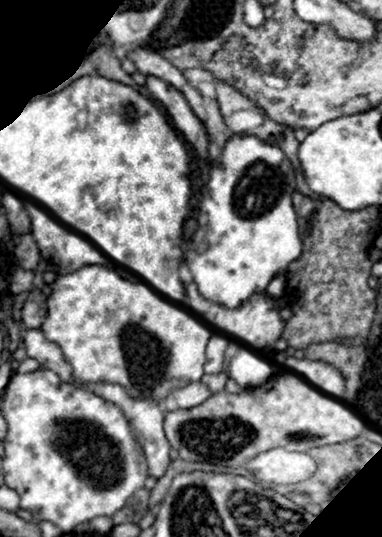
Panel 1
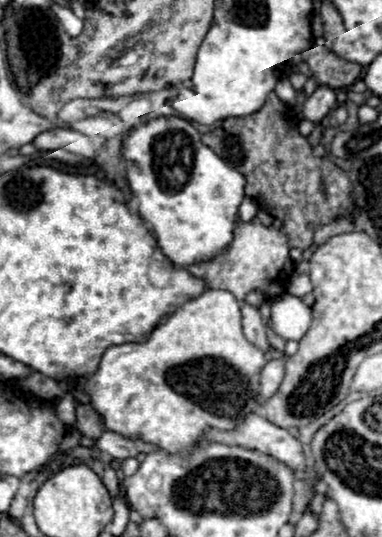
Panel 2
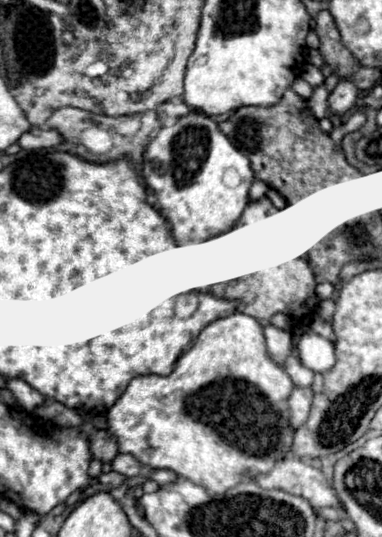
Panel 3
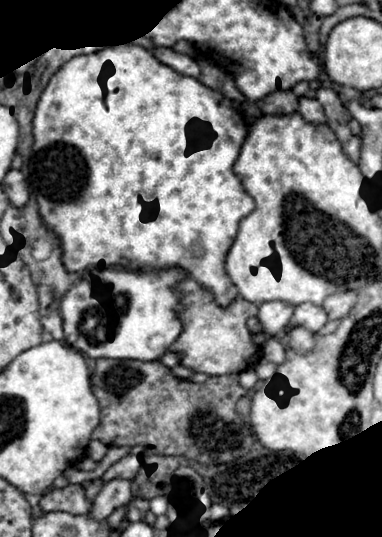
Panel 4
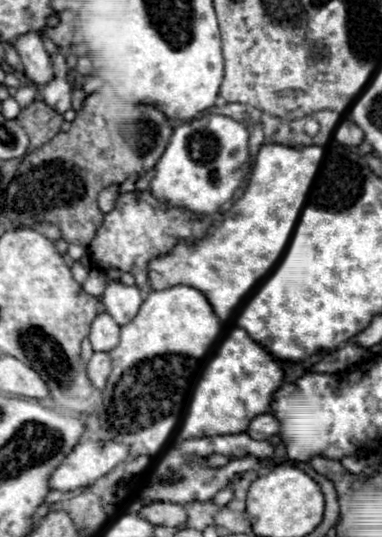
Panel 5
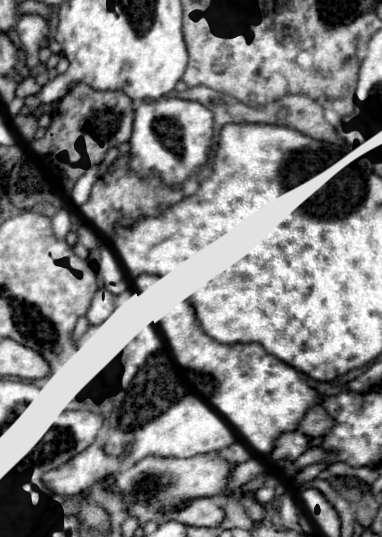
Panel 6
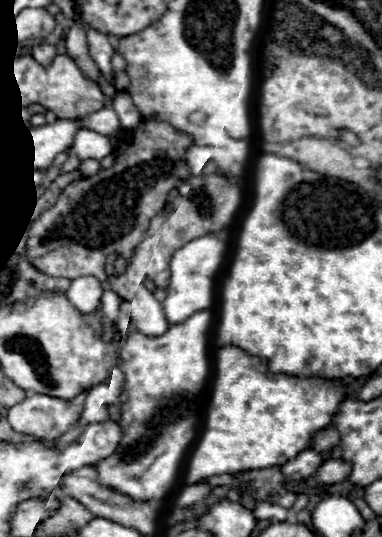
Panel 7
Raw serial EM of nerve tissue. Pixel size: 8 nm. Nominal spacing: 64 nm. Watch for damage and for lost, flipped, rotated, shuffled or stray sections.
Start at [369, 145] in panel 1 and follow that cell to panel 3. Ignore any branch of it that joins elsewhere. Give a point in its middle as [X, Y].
[248, 43]

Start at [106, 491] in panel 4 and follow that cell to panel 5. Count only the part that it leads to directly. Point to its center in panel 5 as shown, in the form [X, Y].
[39, 68]

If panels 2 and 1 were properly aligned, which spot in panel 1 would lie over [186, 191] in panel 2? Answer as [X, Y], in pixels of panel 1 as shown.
[246, 223]

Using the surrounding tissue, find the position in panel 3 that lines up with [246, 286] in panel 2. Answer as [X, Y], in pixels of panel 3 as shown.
[269, 314]

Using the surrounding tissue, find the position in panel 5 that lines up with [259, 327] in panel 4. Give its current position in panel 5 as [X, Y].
[120, 288]

